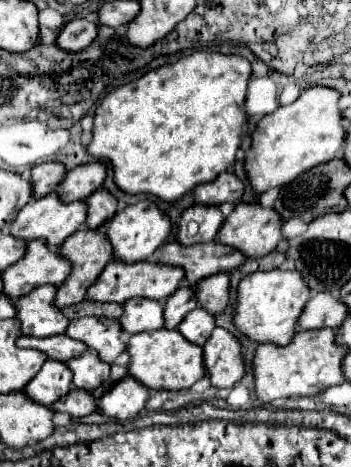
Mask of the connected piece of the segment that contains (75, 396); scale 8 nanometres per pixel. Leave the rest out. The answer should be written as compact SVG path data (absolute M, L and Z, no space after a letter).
M73 388L63 400L57 400L53 404L53 410L55 412L67 412L73 418L83 418L83 416L89 416L97 410L97 398L87 390Z

